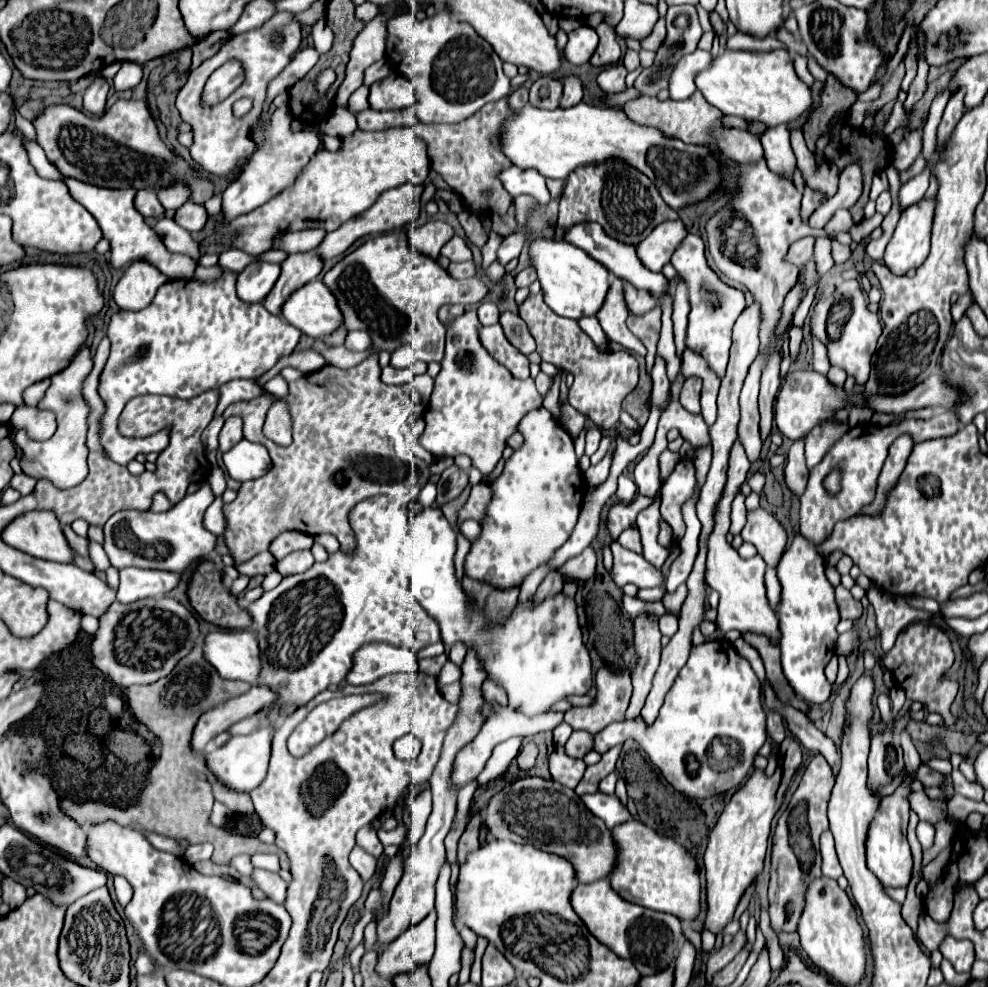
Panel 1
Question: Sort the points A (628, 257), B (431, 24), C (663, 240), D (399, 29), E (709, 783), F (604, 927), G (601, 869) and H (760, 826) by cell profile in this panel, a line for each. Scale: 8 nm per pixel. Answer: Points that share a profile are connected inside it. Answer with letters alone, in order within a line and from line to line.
A
B D
C
E
F
G
H

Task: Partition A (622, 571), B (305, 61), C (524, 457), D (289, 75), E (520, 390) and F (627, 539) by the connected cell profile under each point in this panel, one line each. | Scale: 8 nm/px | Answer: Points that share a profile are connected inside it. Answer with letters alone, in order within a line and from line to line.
A
B D
C
E
F

